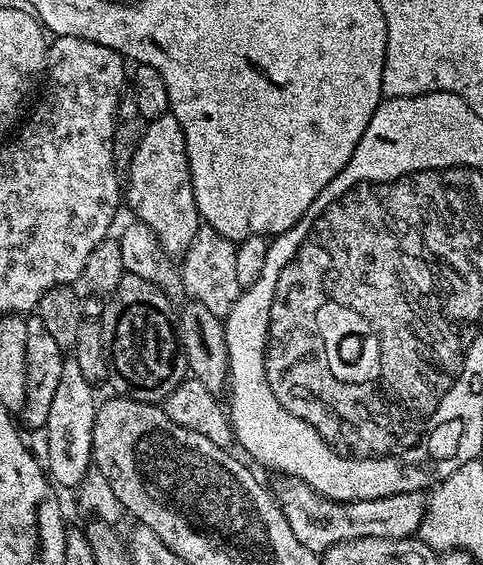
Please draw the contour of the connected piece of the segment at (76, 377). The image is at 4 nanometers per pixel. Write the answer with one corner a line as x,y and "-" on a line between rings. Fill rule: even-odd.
74,355
67,356
62,365
61,380
58,381
57,392
54,393
53,404
50,405
50,416
44,426
46,433
46,469
49,478
57,485
77,488
92,467
93,427
97,417
98,398
94,395
93,384
86,381
86,377
79,368

